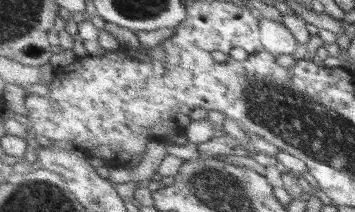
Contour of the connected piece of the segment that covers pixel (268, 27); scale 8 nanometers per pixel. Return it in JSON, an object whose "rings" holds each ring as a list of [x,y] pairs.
{"rings":[[[263,18],[261,20],[263,43],[269,51],[277,56],[290,54],[293,56],[298,48],[299,40],[292,31],[282,22]]]}

